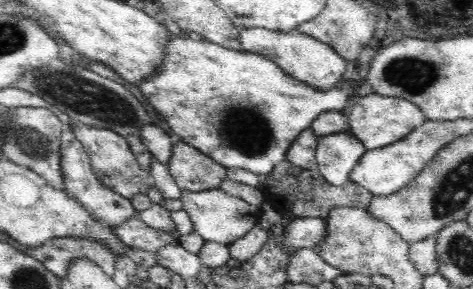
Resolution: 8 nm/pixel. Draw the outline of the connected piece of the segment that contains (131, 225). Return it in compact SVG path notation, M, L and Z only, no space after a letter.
M130 216L126 222L120 226L112 226L110 230L114 235L118 235L120 240L128 247L133 249L148 250L156 253L164 244L178 242L178 236L170 233L162 233L146 225L140 216Z

